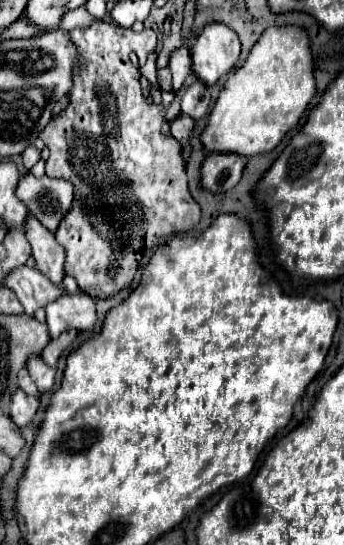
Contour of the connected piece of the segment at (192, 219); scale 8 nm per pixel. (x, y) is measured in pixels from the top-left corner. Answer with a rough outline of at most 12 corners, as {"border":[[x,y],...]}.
{"border":[[72,29],[40,131],[74,185],[54,233],[94,299],[192,229],[180,143],[146,103],[154,29]]}

